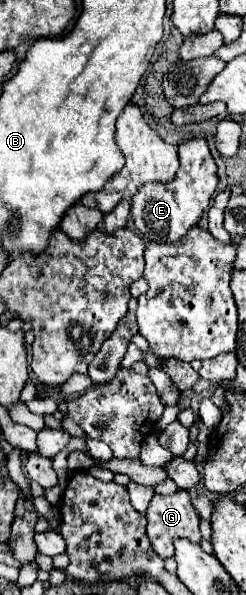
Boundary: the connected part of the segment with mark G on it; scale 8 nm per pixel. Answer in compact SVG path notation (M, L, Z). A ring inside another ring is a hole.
M180 490L174 496L156 494L146 510L146 518L148 538L160 558L174 556L174 540L178 538L188 538L194 544L202 542L198 528L200 516L186 490Z

